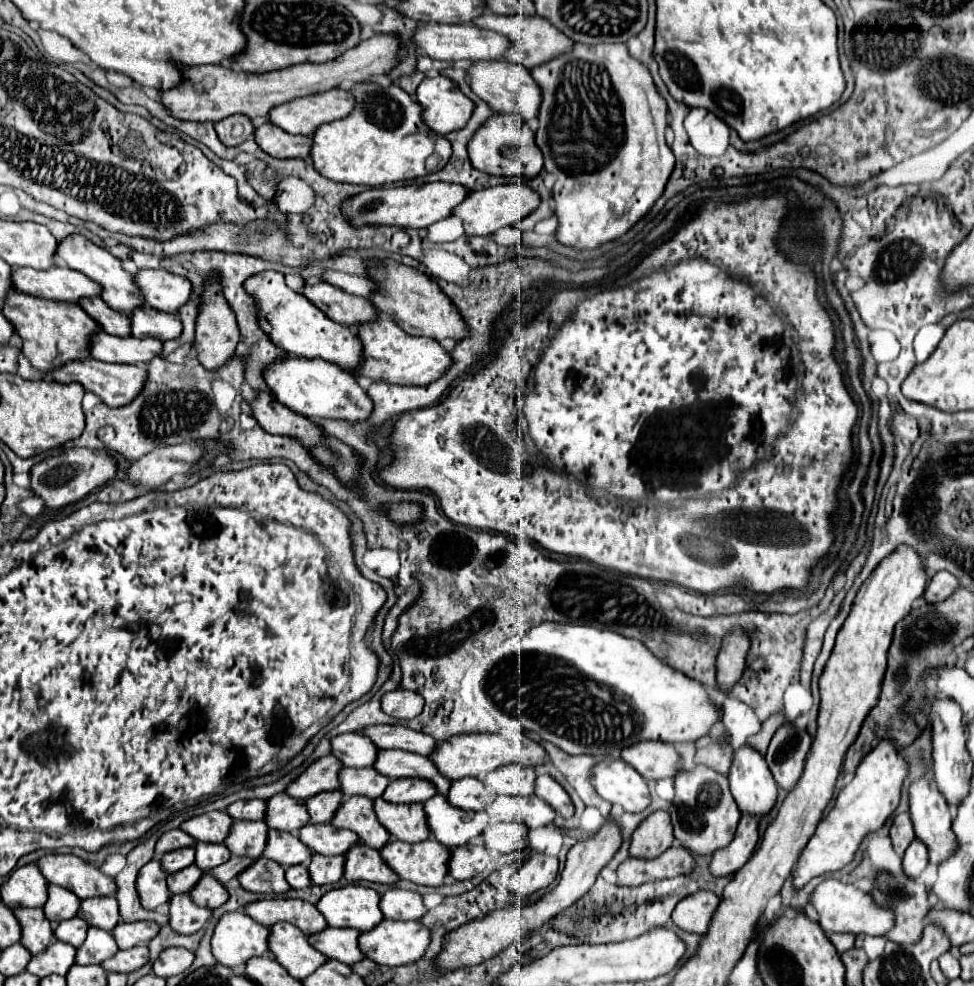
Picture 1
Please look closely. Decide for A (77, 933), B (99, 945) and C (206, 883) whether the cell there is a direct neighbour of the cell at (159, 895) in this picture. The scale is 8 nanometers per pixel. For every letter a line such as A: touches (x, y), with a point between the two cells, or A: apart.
A: apart
B: apart
C: apart

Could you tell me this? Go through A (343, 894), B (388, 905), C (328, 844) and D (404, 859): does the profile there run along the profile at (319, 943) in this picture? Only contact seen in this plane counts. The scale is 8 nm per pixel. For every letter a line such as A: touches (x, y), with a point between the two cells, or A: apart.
A: touches (345, 927)
B: apart
C: apart
D: apart

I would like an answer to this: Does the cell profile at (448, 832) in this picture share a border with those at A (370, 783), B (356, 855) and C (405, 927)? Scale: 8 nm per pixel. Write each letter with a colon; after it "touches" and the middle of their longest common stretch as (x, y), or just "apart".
A: apart
B: apart
C: apart

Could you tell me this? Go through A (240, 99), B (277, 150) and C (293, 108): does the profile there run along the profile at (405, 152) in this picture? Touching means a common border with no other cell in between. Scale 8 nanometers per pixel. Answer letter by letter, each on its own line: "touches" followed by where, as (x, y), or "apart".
A: touches (359, 81)
B: touches (310, 145)
C: touches (343, 116)

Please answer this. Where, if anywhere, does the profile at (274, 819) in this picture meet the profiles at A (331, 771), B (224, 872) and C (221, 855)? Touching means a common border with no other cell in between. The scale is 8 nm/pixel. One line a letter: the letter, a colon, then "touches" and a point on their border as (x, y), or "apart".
A: touches (294, 797)
B: apart
C: apart

